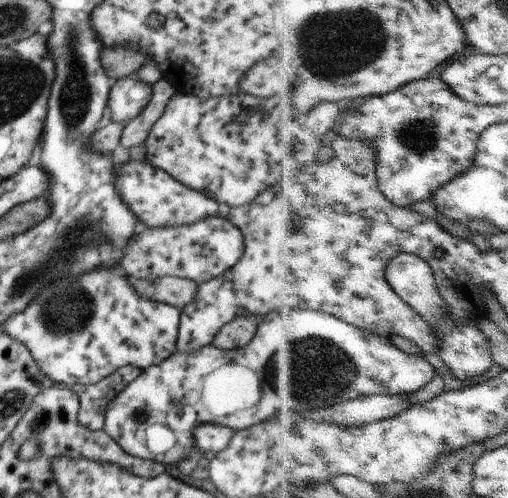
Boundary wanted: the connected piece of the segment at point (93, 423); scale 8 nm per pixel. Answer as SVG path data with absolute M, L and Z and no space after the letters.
M127 365L95 384L84 386L80 390L83 425L92 431L103 429L108 402L141 373L140 368Z

